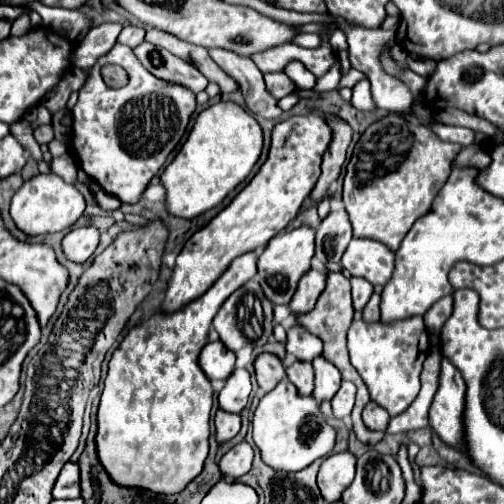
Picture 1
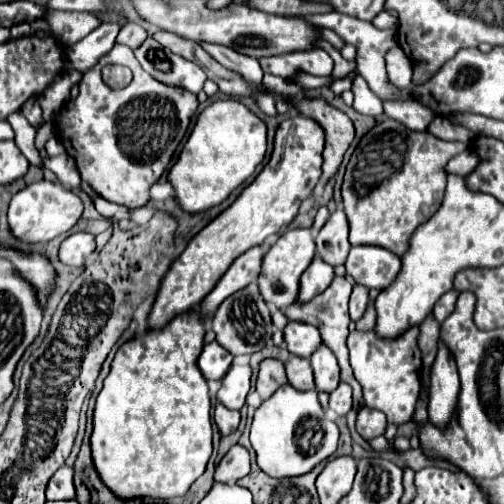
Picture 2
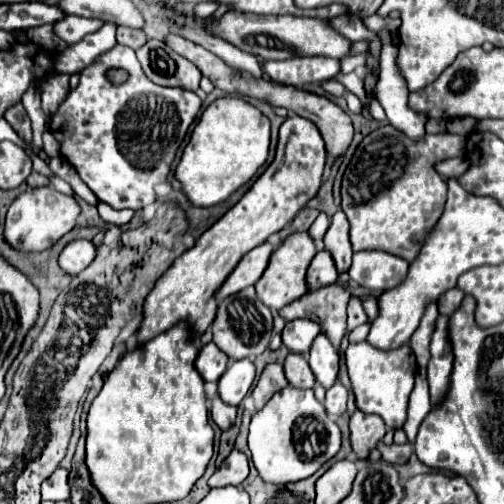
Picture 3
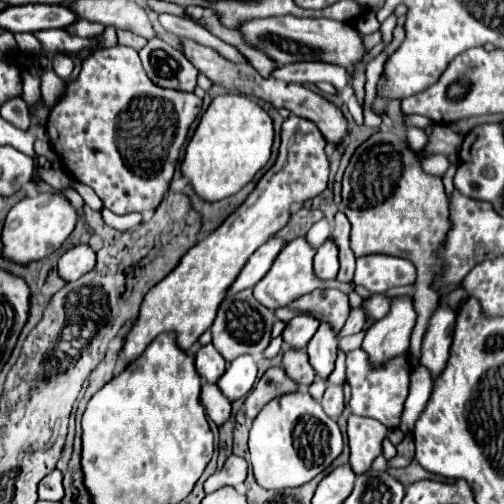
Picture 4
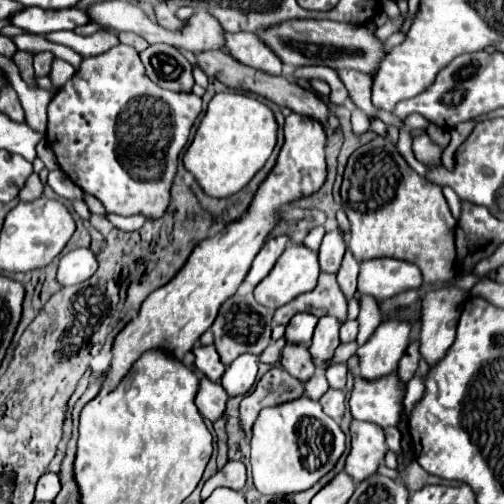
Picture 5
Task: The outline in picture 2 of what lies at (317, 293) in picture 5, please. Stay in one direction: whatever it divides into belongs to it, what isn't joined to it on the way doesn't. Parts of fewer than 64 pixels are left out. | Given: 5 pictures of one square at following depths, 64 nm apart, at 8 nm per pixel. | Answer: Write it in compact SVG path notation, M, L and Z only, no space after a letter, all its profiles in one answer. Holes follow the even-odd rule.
M336 276L332 280L332 284L318 296L314 296L310 302L294 302L292 306L286 308L286 318L288 320L298 320L298 322L306 322L312 324L320 330L324 344L328 344L328 348L336 354L338 364L340 364L340 380L352 386L352 398L354 398L354 408L360 410L364 404L360 404L360 384L356 384L356 378L352 376L352 368L348 364L348 348L346 348L346 338L348 338L348 328L350 328L350 320L348 320L348 298L352 292L352 284L346 278Z

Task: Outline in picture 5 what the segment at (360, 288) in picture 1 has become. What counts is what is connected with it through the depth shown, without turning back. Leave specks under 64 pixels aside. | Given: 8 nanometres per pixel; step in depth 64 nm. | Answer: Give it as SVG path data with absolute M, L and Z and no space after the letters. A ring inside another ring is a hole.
M356 320L342 324L342 328L340 328L340 340L342 342L354 342L356 334L358 334L358 322Z

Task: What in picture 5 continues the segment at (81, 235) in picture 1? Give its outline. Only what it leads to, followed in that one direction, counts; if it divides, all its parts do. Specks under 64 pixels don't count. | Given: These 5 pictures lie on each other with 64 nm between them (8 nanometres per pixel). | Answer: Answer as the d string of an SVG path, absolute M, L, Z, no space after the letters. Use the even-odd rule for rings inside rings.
M78 248L60 258L58 266L58 284L60 286L74 286L86 282L98 268L96 256L90 248Z

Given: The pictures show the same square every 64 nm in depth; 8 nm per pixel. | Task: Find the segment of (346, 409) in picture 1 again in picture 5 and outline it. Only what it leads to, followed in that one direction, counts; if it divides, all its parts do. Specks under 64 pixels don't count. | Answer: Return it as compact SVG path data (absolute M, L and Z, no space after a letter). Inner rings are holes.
M330 388L330 390L320 398L320 404L322 404L324 412L326 412L330 418L334 418L336 422L340 422L342 416L344 416L344 412L346 412L346 408L348 408L346 392Z

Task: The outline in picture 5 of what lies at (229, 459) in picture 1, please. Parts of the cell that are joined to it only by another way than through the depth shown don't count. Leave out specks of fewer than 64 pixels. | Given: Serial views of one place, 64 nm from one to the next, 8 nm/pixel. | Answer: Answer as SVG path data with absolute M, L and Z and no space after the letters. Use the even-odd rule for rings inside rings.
M228 462L222 470L218 470L212 478L206 480L202 488L202 500L206 500L216 488L232 488L232 490L242 490L246 484L246 466L242 462Z

